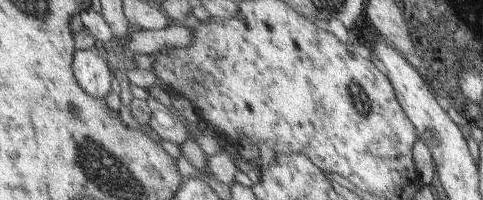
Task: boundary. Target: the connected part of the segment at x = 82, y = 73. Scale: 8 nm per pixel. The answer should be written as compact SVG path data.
M93 47L78 50L75 59L76 76L93 97L105 100L113 93L114 72L109 69L107 60Z

